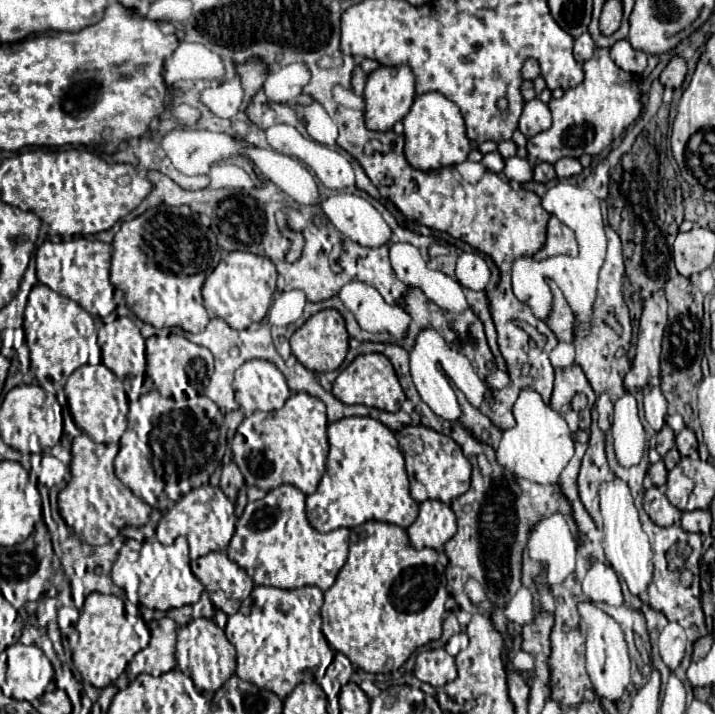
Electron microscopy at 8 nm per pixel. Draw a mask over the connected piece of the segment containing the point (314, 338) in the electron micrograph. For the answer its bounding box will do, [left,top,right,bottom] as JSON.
[291,309,349,373]

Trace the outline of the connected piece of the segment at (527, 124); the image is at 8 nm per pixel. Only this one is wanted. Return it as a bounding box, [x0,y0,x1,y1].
[519,99,551,137]

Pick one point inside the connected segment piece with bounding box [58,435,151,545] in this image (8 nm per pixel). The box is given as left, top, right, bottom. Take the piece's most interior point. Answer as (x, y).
(95, 503)

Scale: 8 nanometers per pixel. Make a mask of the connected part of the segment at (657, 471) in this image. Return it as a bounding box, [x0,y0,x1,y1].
[647,461,667,487]

